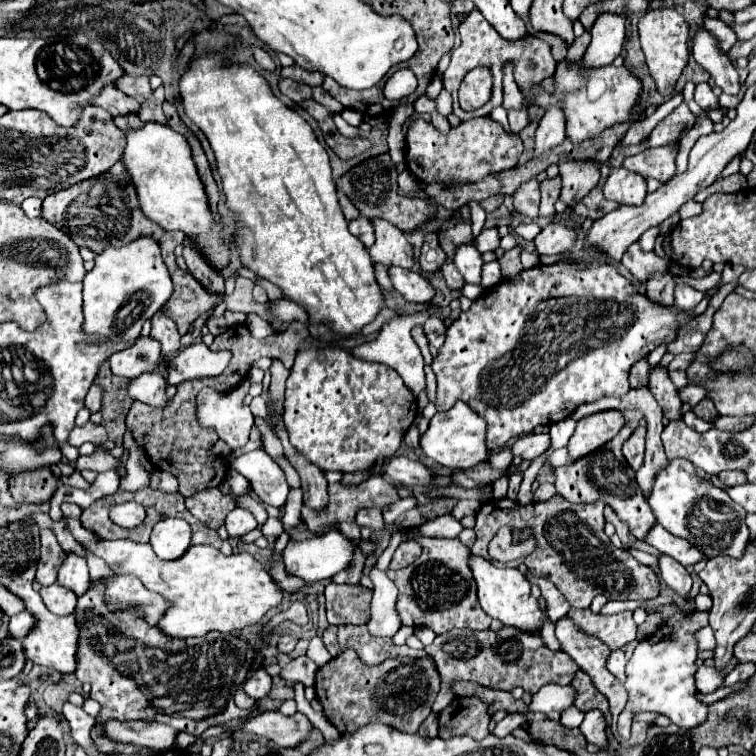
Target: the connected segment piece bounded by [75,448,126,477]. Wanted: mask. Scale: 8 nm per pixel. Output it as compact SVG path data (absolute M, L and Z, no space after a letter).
M97 448L91 456L81 456L81 458L75 462L75 468L77 468L77 470L89 468L89 470L95 470L97 473L115 469L120 477L126 473L125 466L121 465L116 458L106 450L103 450L103 448Z

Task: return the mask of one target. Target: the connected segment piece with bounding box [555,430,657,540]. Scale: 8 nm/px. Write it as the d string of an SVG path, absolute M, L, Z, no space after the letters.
M623 430L607 446L603 446L603 450L597 450L595 454L589 454L587 458L581 458L579 462L571 462L563 468L557 468L555 470L555 488L569 502L579 502L579 504L597 502L597 500L605 502L607 506L611 506L617 512L617 516L623 522L629 524L631 534L637 540L645 540L647 532L653 528L653 524L657 520L655 520L651 506L643 498L643 494L639 494L639 486L635 482L635 472L627 464L625 456L621 454L621 446L623 446Z

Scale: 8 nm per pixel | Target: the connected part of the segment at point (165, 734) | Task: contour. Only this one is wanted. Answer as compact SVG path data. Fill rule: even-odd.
M111 722L111 726L107 726L107 734L111 734L111 738L119 738L119 742L165 752L173 748L179 732L161 722Z

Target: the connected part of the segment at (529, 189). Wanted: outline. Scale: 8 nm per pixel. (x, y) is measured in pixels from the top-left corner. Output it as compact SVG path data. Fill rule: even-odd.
M535 178L523 182L513 192L513 208L529 218L539 216L539 182Z

